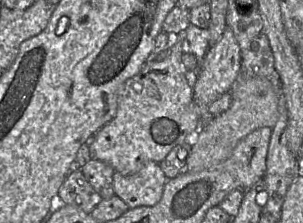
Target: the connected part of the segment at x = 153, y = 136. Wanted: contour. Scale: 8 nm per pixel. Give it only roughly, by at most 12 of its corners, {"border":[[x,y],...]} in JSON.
{"border":[[184,33],[125,81],[87,143],[122,175],[197,128]]}

